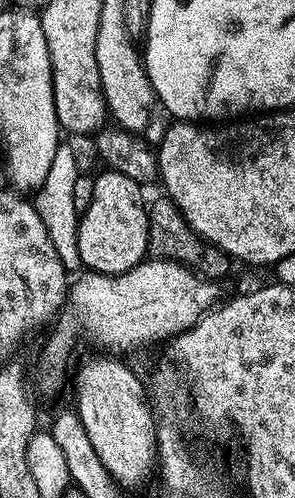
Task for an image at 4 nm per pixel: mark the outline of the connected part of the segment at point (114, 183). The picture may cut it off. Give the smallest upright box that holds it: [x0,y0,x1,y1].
[77,170,149,276]

